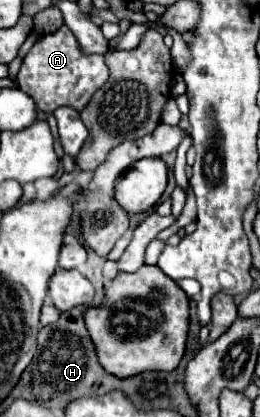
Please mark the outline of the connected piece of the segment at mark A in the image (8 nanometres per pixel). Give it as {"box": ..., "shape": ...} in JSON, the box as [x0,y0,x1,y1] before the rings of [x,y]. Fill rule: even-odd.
{"box":[16,26,110,114],"shape":[[[62,26],[52,34],[44,34],[42,40],[38,40],[30,48],[30,52],[22,60],[16,82],[20,90],[30,94],[36,106],[46,114],[52,114],[60,106],[68,106],[82,112],[88,106],[94,92],[108,80],[108,74],[110,72],[104,62],[104,56],[84,54],[70,28]]]}

